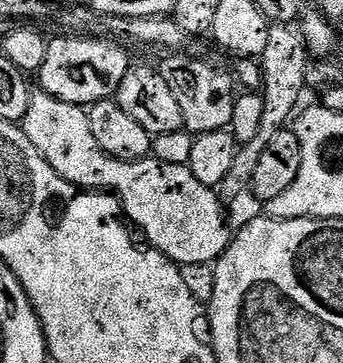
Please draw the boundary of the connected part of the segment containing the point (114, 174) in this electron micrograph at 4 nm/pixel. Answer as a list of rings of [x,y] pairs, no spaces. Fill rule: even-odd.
[[[44,92],[34,93],[29,99],[23,129],[27,140],[35,144],[39,156],[43,156],[43,160],[47,160],[47,164],[51,164],[51,168],[55,168],[55,172],[63,176],[63,180],[85,192],[108,192],[116,196],[124,217],[138,231],[141,229],[145,233],[144,241],[160,254],[167,255],[178,266],[216,263],[221,253],[229,246],[231,229],[229,230],[228,224],[225,223],[225,210],[221,207],[222,195],[214,187],[199,184],[199,180],[195,180],[195,176],[189,171],[188,165],[182,163],[180,166],[177,162],[160,162],[157,156],[150,156],[138,162],[124,162],[107,156],[107,152],[103,152],[103,148],[95,144],[95,135],[91,132],[91,120],[86,107],[55,100],[55,96]]]

